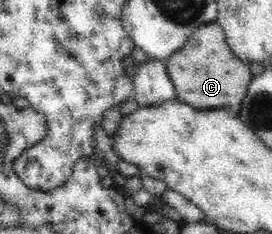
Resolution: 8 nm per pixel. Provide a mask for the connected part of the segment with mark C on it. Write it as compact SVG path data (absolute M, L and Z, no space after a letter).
M216 22L196 28L183 47L165 59L165 64L180 102L199 110L225 108L233 115L238 115L248 85L255 76L250 72L250 64L232 53L222 26Z

